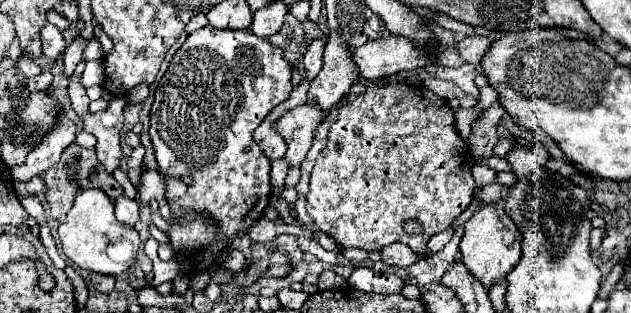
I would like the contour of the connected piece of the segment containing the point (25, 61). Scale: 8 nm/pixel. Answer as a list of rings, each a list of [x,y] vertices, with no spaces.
[[[19,58],[19,68],[21,68],[21,72],[27,76],[27,78],[33,78],[33,76],[37,76],[39,72],[41,72],[41,68],[35,64],[35,60],[31,60],[31,58]]]

